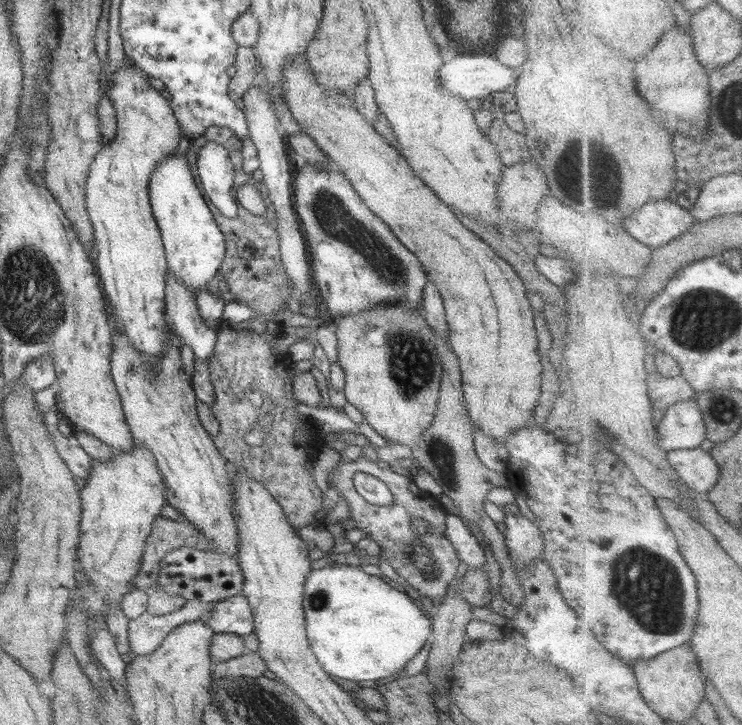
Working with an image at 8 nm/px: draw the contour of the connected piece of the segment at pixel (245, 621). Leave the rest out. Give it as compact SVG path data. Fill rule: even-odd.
M241 592L236 596L218 601L202 619L216 633L237 634L241 637L254 632L254 615L250 603Z

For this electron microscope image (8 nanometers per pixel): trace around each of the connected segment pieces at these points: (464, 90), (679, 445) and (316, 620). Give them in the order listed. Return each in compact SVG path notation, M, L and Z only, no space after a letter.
M491 52L463 54L457 55L439 68L439 84L443 90L453 92L454 96L459 96L462 100L482 99L492 92L511 90L518 78L518 73L519 70L512 70L502 65Z
M697 398L685 400L670 407L658 421L659 445L664 450L694 449L709 438L705 412Z
M330 564L312 569L303 585L303 609L310 648L330 676L354 682L388 678L404 670L407 663L422 650L426 640L432 637L431 622L422 613L420 603L411 591L400 592L382 578L368 575L360 566Z

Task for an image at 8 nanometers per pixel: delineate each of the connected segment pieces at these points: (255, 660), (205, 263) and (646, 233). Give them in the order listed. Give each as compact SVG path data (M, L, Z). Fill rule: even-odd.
M250 651L242 656L216 663L212 669L213 674L219 678L226 678L227 676L258 678L266 670L267 664L259 653Z
M170 153L151 172L148 183L150 204L155 222L160 228L168 271L180 280L195 298L208 292L211 282L226 256L225 237L206 200L194 181L190 166L183 154Z
M672 199L653 200L624 220L626 231L654 250L662 248L662 246L669 244L676 238L680 238L680 236L684 237L697 224L698 219L694 217L692 210L682 208L679 203Z

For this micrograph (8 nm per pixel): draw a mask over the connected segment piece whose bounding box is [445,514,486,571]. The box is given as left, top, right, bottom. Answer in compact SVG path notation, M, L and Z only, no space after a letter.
M452 514L445 518L445 525L445 536L452 541L460 563L465 564L468 571L482 568L486 563L484 547L472 535L470 528L460 517Z

